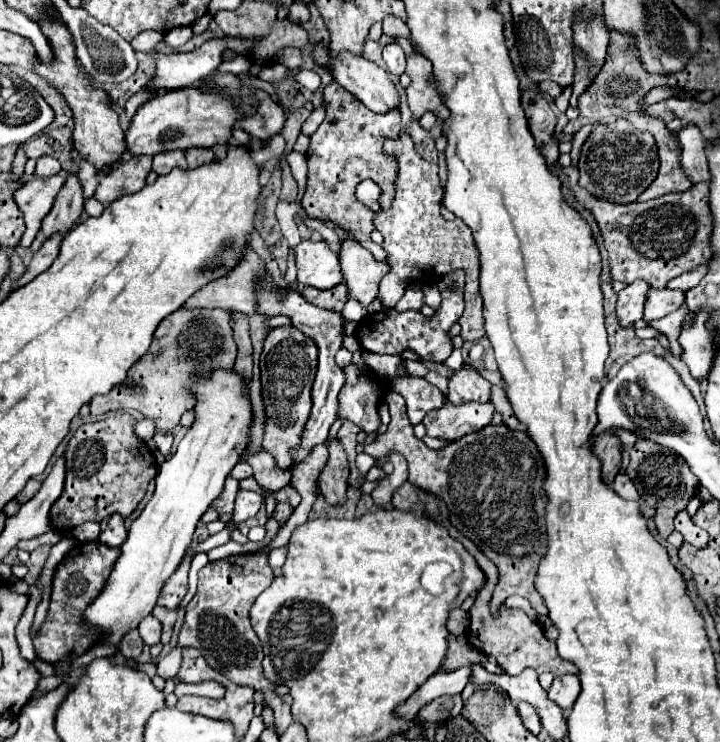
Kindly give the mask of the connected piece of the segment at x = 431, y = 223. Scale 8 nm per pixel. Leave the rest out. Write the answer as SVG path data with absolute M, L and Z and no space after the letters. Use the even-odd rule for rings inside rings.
M401 130L399 138L385 140L383 154L395 158L397 162L397 178L395 178L395 198L391 208L375 208L373 226L383 234L381 248L387 254L389 272L379 284L378 296L384 309L391 309L395 302L403 296L405 286L409 282L429 284L439 282L443 276L455 270L465 272L465 310L457 320L461 326L461 338L465 342L477 342L485 336L481 322L481 296L477 292L477 250L473 250L473 236L461 219L445 220L441 216L441 194L443 186L437 176L437 164L423 160L415 148L407 130ZM389 210L395 210L389 214Z

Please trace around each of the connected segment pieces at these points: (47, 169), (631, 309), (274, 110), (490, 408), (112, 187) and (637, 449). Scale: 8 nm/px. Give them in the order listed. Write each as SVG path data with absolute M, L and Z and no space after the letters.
M41 156L37 160L37 168L35 168L35 176L37 178L51 178L51 176L55 176L59 172L61 172L61 166L59 166L59 162L55 158Z
M633 282L619 292L615 310L617 310L617 320L621 328L633 328L633 324L641 320L647 292L649 292L647 282Z
M253 90L259 100L259 110L255 116L249 116L239 122L239 128L243 128L247 134L259 138L259 140L271 140L273 136L281 134L285 124L285 114L279 104L271 100L271 96L263 90Z
M445 402L443 408L427 412L423 418L423 426L427 430L427 436L443 438L443 440L459 440L469 432L477 432L485 428L491 422L491 416L495 412L494 404L461 404L453 406L451 402Z
M133 156L129 162L119 164L117 168L101 176L93 196L105 206L125 194L139 192L145 186L147 174L151 172L151 160L151 156Z
M637 440L631 448L631 462L627 466L627 476L633 480L633 484L637 486L641 498L657 508L657 516L655 516L655 524L657 530L663 538L667 538L673 532L673 520L675 516L687 508L689 500L697 494L697 484L699 480L693 476L693 472L689 470L687 462L683 458L679 458L677 452L651 442L651 440Z

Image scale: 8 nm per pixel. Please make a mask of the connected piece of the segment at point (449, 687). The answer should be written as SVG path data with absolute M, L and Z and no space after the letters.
M457 668L457 670L453 670L453 672L437 672L437 674L433 674L433 676L421 686L421 690L417 690L417 694L413 694L413 698L409 698L409 702L405 702L405 704L401 704L401 706L397 708L397 714L399 714L399 716L415 718L417 712L419 712L425 704L433 702L435 698L439 698L439 696L443 696L443 694L449 694L449 696L461 694L463 688L469 684L471 674L473 674L473 672L471 672L469 668Z

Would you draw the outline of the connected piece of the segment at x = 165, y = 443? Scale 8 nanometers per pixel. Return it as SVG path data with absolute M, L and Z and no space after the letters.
M155 432L153 440L155 440L157 448L161 450L161 454L163 454L163 456L169 456L169 450L171 450L171 442L173 442L173 436L171 436L171 434L159 434L159 432Z

